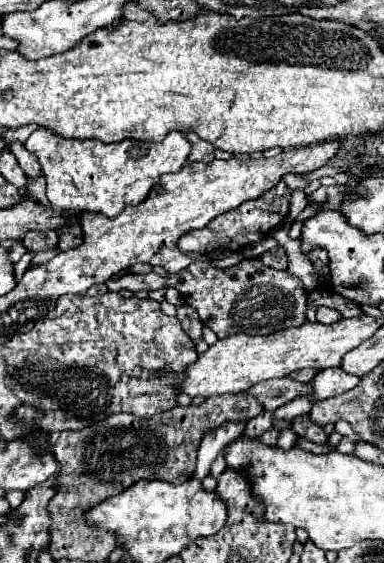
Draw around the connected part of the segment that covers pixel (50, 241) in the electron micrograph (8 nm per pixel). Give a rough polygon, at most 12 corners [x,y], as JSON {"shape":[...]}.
{"shape":[[29,230],[23,244],[31,252],[57,246],[57,232]]}

